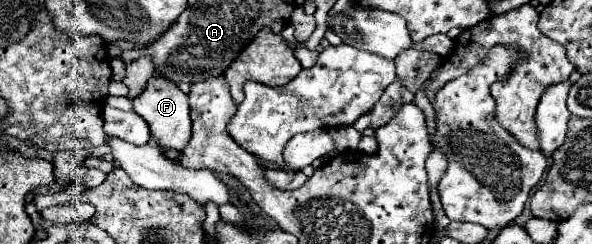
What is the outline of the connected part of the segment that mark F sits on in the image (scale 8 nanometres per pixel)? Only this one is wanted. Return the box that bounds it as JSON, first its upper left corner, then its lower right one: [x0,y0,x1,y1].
[133,77,191,151]

